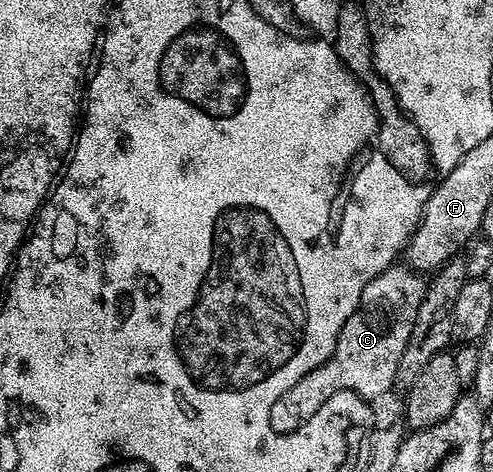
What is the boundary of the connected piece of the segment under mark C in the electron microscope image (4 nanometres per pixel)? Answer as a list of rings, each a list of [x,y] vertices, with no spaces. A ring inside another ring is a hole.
[[[408,266],[391,267],[371,282],[367,282],[359,298],[359,306],[351,314],[351,318],[347,318],[347,322],[341,326],[337,345],[328,353],[329,360],[323,361],[322,364],[320,361],[308,369],[299,378],[299,382],[295,382],[295,386],[291,386],[291,390],[285,393],[284,403],[293,404],[298,417],[304,418],[315,414],[315,410],[319,410],[319,406],[323,406],[323,402],[327,402],[327,398],[331,398],[331,394],[336,392],[354,392],[364,400],[372,402],[379,398],[379,394],[390,391],[397,378],[399,358],[403,358],[403,350],[407,350],[411,326],[415,322],[415,314],[419,314],[419,302],[423,302],[426,285],[426,281]]]

